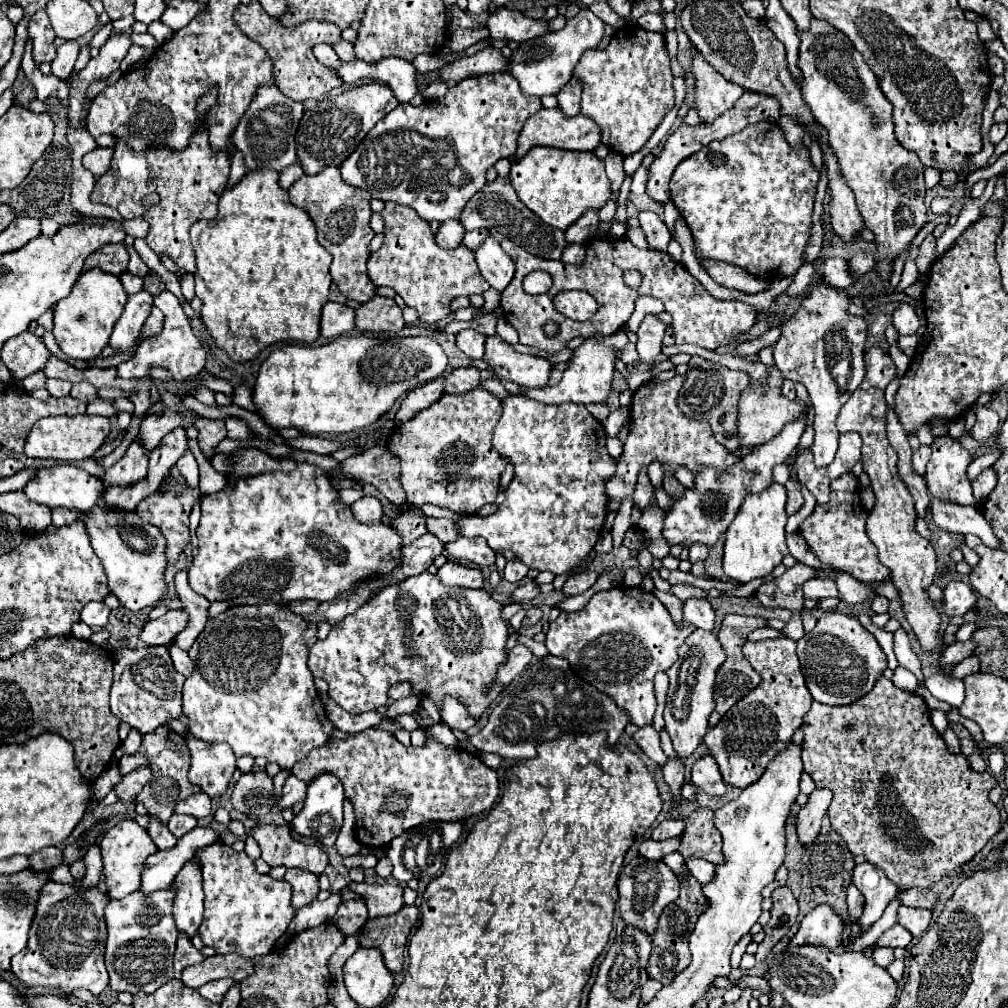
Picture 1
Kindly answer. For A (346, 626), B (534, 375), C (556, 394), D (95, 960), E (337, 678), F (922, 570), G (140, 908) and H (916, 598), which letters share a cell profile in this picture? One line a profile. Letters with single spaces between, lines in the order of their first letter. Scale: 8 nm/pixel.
A E
B
C
D
F H
G

